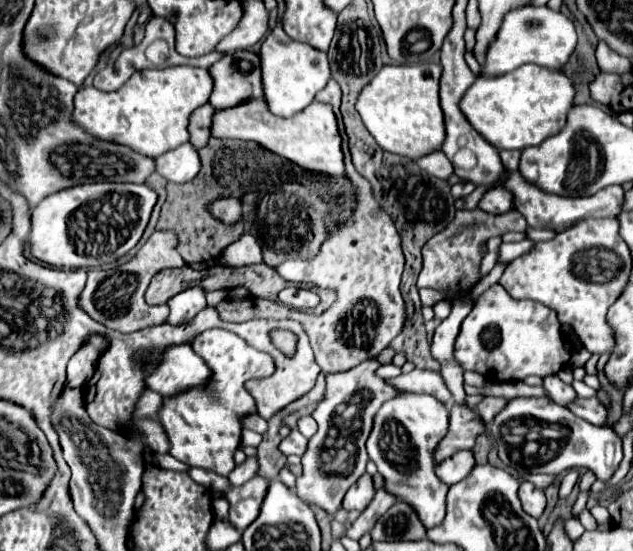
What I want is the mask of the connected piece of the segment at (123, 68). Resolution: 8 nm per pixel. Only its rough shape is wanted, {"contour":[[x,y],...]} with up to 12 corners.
{"contour":[[143,45],[123,49],[95,75],[101,91],[119,89],[133,73],[153,69]]}

